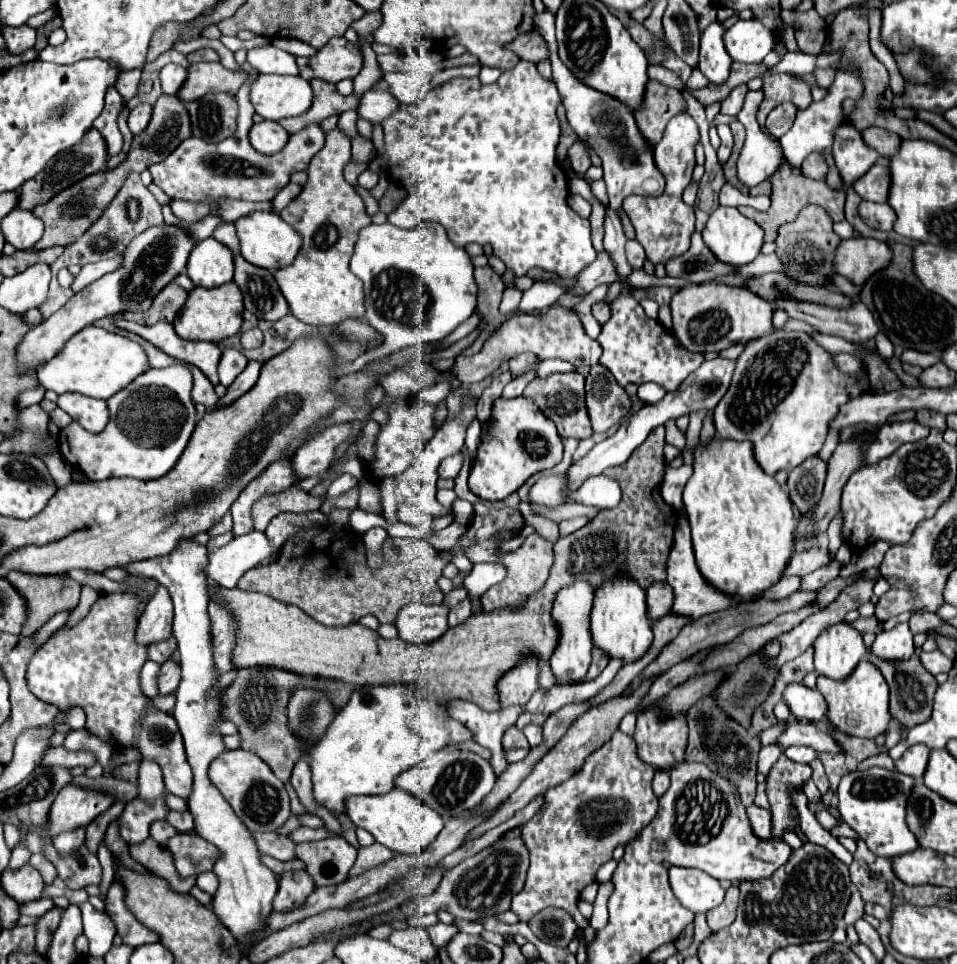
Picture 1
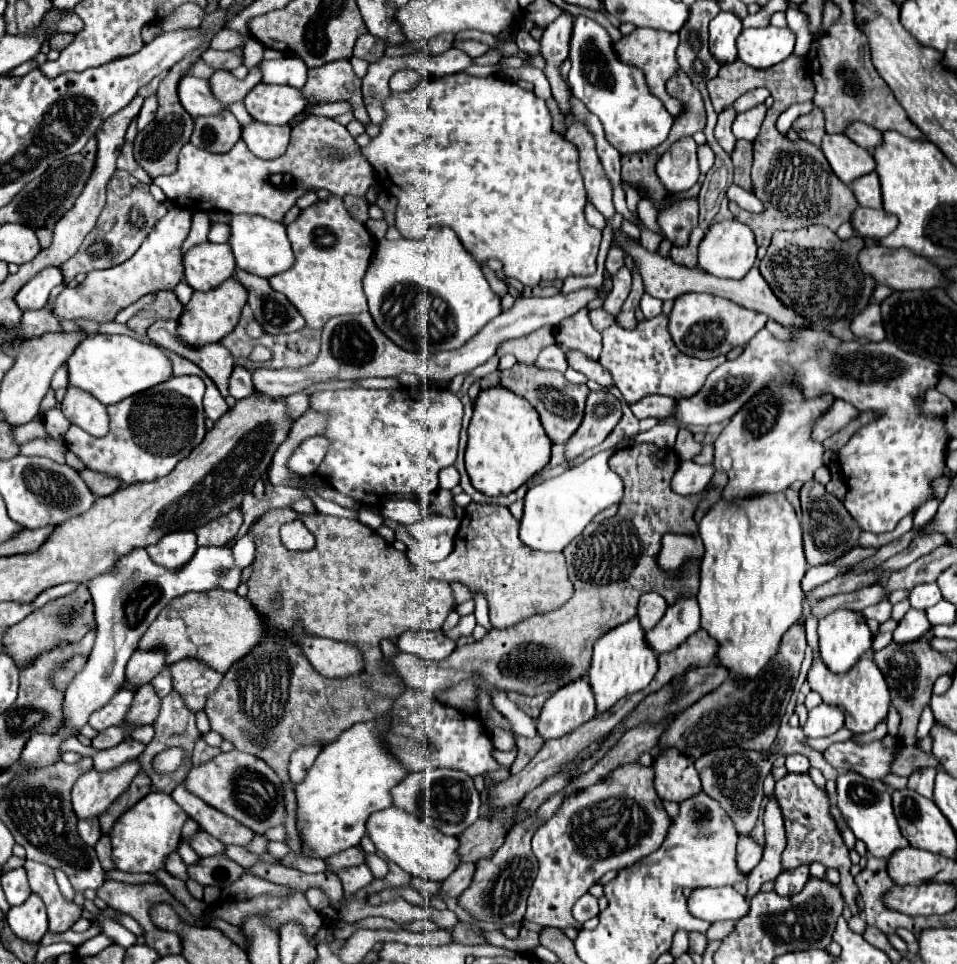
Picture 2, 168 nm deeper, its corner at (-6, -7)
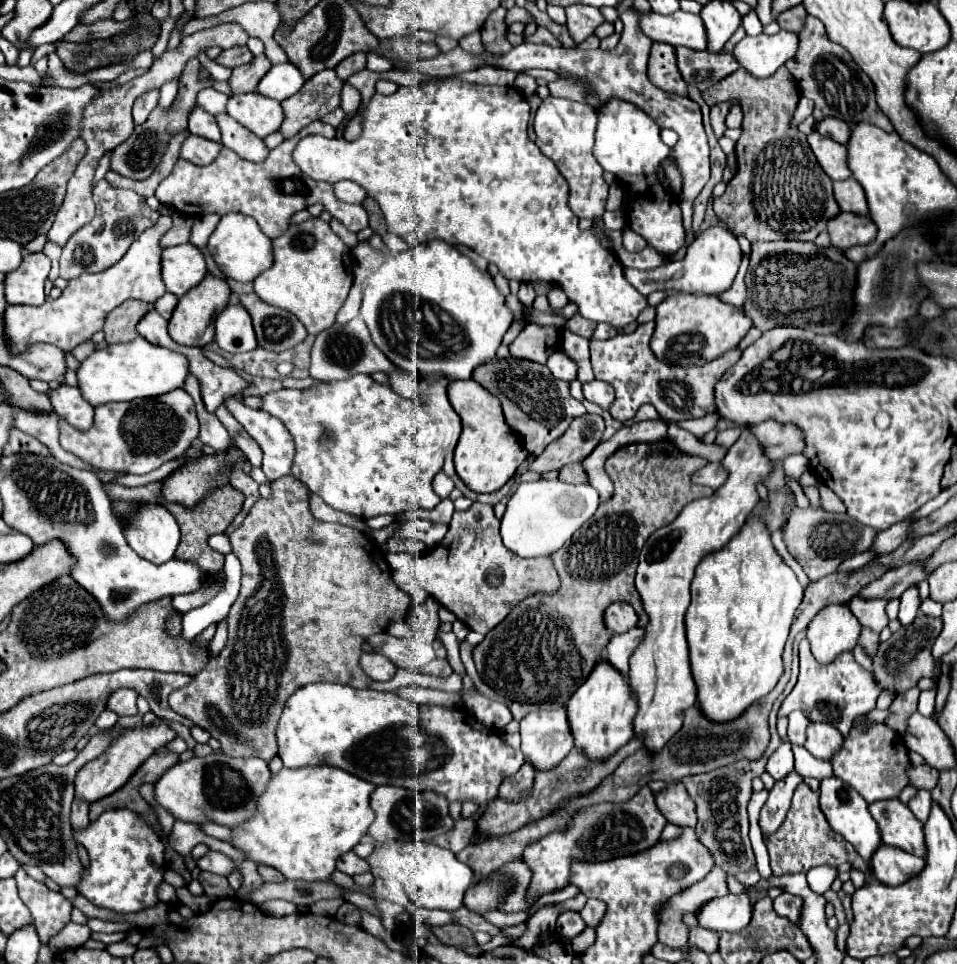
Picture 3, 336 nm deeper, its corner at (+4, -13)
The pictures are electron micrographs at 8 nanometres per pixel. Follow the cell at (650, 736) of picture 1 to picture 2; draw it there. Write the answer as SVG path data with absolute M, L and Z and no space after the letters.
M664 750L654 760L654 784L662 800L684 802L690 796L700 794L700 778L694 768L694 762L682 756L678 750Z

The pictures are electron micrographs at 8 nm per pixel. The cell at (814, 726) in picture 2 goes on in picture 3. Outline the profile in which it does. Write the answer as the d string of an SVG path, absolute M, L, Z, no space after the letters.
M812 722L806 730L806 744L804 748L814 756L814 758L820 758L820 760L830 760L832 754L836 752L836 746L840 746L842 742L842 734L826 724L826 722Z

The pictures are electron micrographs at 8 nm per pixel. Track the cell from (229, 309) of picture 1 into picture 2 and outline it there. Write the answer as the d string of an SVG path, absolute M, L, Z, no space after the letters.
M228 278L224 284L220 284L214 290L194 292L192 300L184 306L184 312L178 318L178 336L190 346L220 342L238 324L244 304L246 304L246 288L234 278Z

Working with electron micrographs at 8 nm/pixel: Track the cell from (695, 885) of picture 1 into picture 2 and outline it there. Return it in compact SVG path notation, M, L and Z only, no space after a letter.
M732 886L698 888L688 898L688 908L696 918L706 922L740 920L750 912L750 902Z

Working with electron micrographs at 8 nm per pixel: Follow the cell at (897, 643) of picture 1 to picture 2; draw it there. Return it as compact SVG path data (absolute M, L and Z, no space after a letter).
M910 608L910 610L906 612L906 616L902 618L902 622L898 622L898 628L894 630L894 642L898 642L898 644L914 642L914 640L918 640L928 628L930 628L930 622L926 620L926 612L924 612L924 610Z

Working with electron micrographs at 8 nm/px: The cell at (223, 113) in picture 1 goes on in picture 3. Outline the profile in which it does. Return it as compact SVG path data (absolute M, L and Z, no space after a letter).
M190 134L184 144L182 144L182 150L180 150L180 156L184 156L184 160L190 160L198 166L202 164L210 164L218 158L222 150L222 144L220 142L214 142L214 140L208 140L208 138L200 138L196 134Z

